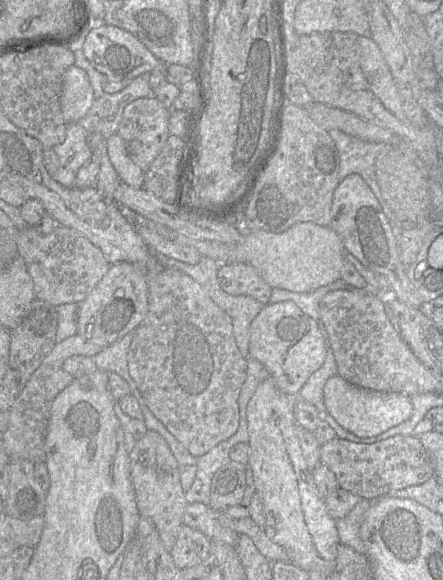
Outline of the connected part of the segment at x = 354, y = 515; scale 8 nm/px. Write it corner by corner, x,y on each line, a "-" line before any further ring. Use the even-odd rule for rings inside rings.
361,500
345,517
336,520
340,544
349,546
359,553
365,553
359,530
363,516
372,502
373,500

